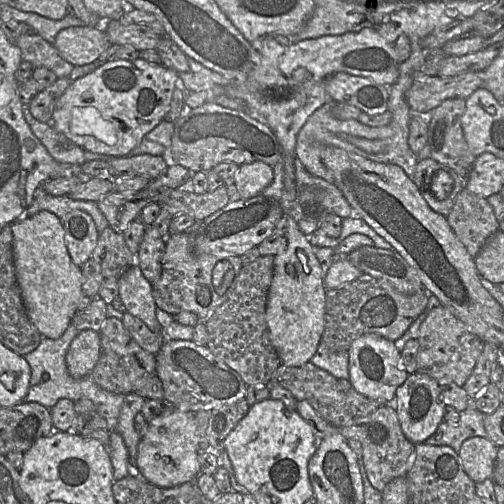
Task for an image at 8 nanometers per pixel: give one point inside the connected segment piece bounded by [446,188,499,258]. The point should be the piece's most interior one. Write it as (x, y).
(472, 218)

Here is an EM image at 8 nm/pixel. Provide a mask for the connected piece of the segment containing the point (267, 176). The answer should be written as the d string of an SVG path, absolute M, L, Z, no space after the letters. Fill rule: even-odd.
M262 161L242 164L235 174L236 188L242 199L258 196L273 181L273 168Z

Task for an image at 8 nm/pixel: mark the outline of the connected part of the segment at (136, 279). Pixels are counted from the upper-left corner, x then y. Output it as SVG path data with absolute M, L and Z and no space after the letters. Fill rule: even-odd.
M134 263L118 278L119 297L126 311L140 318L152 331L162 332L156 317L156 304L152 284Z

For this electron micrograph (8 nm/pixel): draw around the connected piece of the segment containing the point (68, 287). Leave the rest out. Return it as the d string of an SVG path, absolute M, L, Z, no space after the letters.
M42 210L18 219L11 228L15 274L27 315L43 337L58 339L70 325L82 294L82 269L73 263L68 253L63 224L54 213Z

